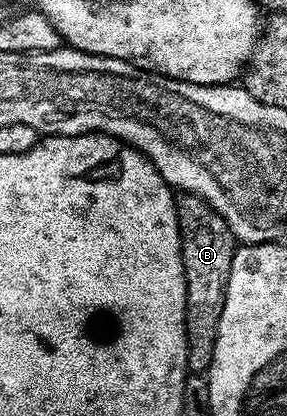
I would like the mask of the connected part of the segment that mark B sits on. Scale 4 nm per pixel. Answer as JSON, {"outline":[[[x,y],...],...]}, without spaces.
{"outline":[[[181,192],[176,197],[177,225],[181,243],[181,261],[185,275],[185,329],[187,330],[187,362],[189,372],[208,373],[215,354],[215,338],[219,334],[219,318],[223,318],[223,302],[227,278],[231,274],[231,258],[235,237],[227,222],[206,204],[203,198]]]}

